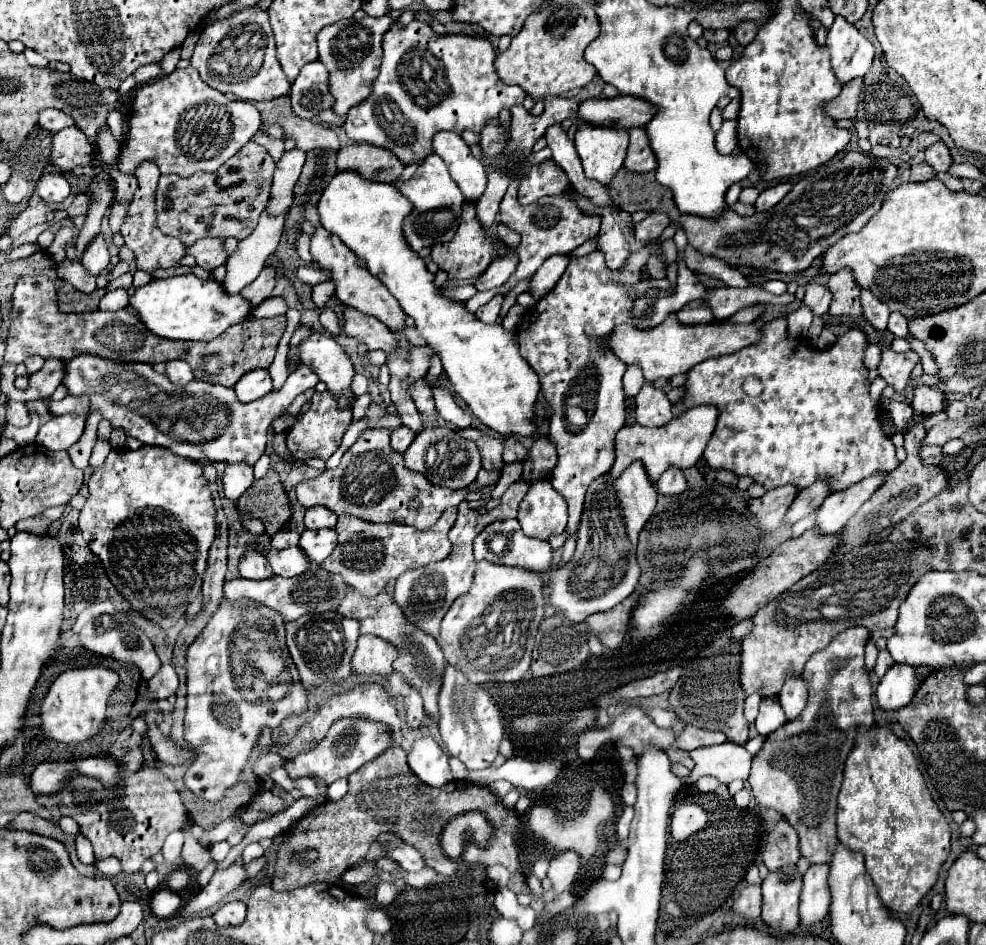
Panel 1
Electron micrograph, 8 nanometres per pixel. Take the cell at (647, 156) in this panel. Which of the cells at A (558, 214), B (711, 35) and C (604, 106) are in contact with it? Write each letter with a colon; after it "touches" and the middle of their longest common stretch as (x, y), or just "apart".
A: apart
B: apart
C: touches (636, 127)

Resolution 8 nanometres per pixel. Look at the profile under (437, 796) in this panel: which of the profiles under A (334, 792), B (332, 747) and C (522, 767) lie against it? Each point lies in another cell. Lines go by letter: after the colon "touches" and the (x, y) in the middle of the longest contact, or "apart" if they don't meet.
A: touches (344, 796)
B: touches (367, 763)
C: touches (477, 783)

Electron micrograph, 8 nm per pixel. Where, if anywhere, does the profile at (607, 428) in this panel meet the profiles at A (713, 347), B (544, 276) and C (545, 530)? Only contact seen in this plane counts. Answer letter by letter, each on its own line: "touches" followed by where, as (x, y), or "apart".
A: touches (610, 348)
B: touches (556, 282)
C: touches (567, 509)

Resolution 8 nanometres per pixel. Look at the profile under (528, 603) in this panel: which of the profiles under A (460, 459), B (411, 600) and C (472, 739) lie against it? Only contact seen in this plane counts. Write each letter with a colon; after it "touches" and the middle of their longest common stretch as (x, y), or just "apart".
A: apart
B: touches (456, 598)
C: touches (464, 674)

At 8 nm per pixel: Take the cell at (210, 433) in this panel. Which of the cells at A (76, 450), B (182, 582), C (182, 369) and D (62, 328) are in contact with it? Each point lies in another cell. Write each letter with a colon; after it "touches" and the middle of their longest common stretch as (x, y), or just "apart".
A: touches (96, 411)
B: touches (169, 450)
C: touches (173, 382)
D: touches (108, 358)

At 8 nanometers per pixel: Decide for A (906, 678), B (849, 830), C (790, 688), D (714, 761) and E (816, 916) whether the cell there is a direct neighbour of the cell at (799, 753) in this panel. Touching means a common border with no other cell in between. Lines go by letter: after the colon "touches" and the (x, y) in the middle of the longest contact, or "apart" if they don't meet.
A: touches (873, 699)
B: touches (843, 777)
C: touches (806, 700)
D: touches (750, 768)
E: touches (818, 864)

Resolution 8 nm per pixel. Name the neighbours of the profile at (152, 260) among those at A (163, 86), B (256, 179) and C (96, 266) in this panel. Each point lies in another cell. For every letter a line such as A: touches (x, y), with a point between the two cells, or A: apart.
A: touches (151, 162)
B: touches (155, 218)
C: apart

